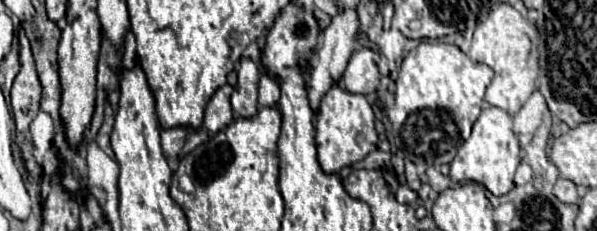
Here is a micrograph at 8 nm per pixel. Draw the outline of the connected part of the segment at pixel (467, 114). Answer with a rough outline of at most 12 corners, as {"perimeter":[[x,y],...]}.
{"perimeter":[[420,43],[400,67],[394,131],[446,109],[471,135],[494,71],[456,45]]}

